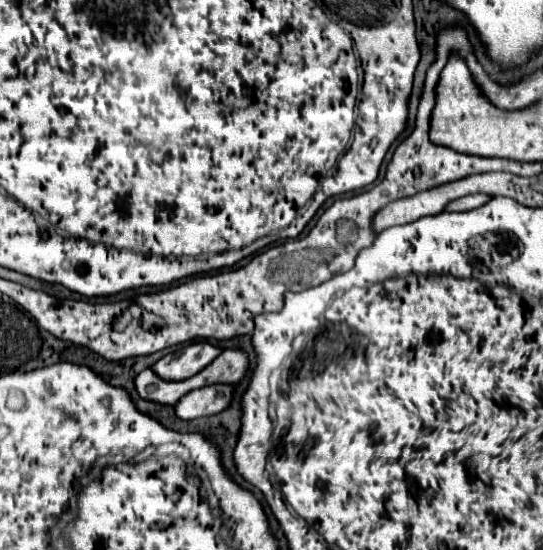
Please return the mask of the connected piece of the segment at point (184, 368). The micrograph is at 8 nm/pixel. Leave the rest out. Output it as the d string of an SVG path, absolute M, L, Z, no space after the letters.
M199 341L165 355L153 365L153 369L155 373L161 373L163 379L181 381L203 371L215 357L219 357L219 353L223 353L221 347L215 347L207 341Z

